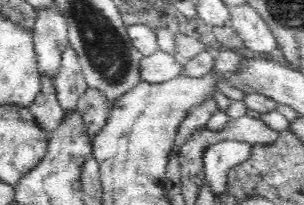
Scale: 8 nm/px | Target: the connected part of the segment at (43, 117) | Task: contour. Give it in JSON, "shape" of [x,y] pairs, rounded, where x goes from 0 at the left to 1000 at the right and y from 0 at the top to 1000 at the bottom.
{"shape":[[[141,351],[128,459],[115,473],[109,507],[92,517],[99,541],[112,551],[115,585],[141,624],[151,624],[155,644],[168,649],[181,634],[184,610],[194,605],[211,556],[184,459],[188,434],[178,405],[178,371]]]}

